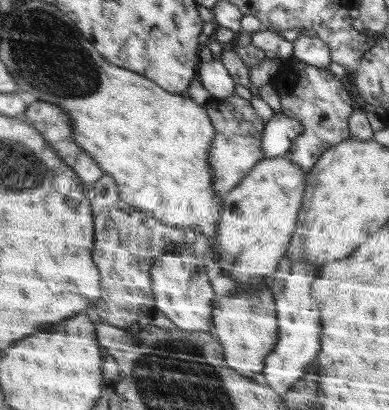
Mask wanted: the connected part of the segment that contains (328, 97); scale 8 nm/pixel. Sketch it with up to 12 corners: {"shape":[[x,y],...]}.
{"shape":[[296,56],[272,83],[305,127],[288,153],[311,172],[351,139],[356,97]]}

